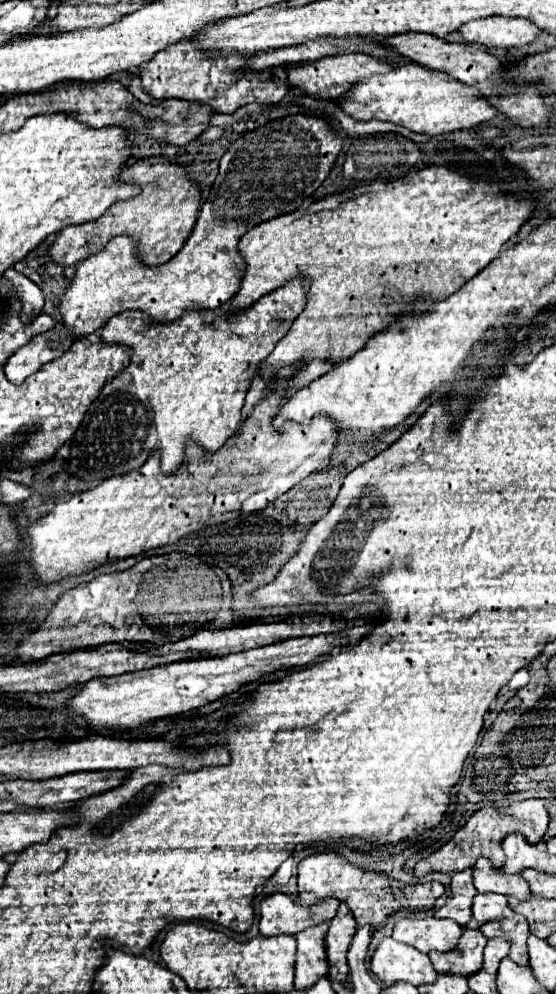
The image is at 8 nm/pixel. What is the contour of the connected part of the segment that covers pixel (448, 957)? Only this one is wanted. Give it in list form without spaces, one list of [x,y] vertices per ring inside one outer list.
[[[464,929],[454,951],[430,951],[428,957],[438,973],[458,973],[468,977],[482,967],[484,945],[486,937],[478,929]]]

